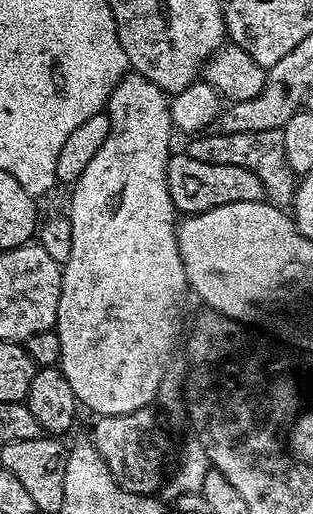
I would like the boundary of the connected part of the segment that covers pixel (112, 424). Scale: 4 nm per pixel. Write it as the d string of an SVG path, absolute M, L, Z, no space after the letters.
M143 409L123 415L103 415L93 420L95 449L108 465L114 480L126 491L137 495L153 496L161 492L171 470L170 458L174 455L174 447L161 421L152 412Z

